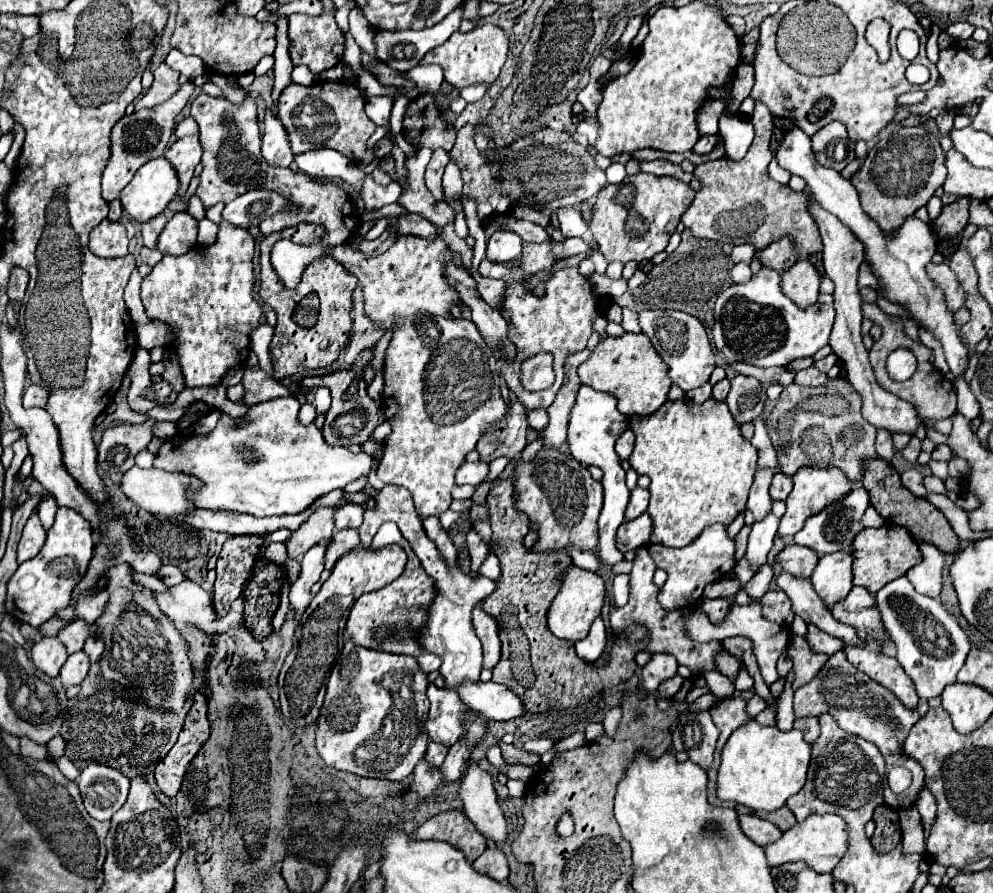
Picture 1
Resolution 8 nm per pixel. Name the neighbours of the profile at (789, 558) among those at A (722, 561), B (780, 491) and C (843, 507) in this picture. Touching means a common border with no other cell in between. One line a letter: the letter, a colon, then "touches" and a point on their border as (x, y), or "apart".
A: apart
B: apart
C: touches (805, 546)

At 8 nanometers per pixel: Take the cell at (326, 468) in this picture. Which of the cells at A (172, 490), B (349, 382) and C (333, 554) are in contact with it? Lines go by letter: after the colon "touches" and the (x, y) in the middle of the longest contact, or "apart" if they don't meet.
A: touches (185, 474)
B: touches (329, 443)
C: apart

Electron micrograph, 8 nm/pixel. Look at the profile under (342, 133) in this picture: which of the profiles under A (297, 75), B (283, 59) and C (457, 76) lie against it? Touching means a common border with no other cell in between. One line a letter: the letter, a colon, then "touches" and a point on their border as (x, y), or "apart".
A: touches (303, 84)
B: touches (279, 97)
C: apart

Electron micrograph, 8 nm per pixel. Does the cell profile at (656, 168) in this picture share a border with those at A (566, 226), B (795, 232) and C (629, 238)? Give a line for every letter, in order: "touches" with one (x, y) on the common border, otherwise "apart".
A: apart
B: touches (697, 180)
C: touches (670, 176)

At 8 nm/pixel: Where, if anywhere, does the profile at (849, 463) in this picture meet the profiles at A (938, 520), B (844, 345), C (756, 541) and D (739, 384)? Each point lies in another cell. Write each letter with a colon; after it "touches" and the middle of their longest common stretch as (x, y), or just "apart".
A: touches (862, 467)
B: touches (861, 403)
C: apart
D: touches (764, 408)

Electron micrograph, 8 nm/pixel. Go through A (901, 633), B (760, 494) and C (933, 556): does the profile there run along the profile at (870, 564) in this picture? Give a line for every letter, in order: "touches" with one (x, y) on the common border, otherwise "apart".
A: touches (889, 582)
B: apart
C: touches (920, 557)

